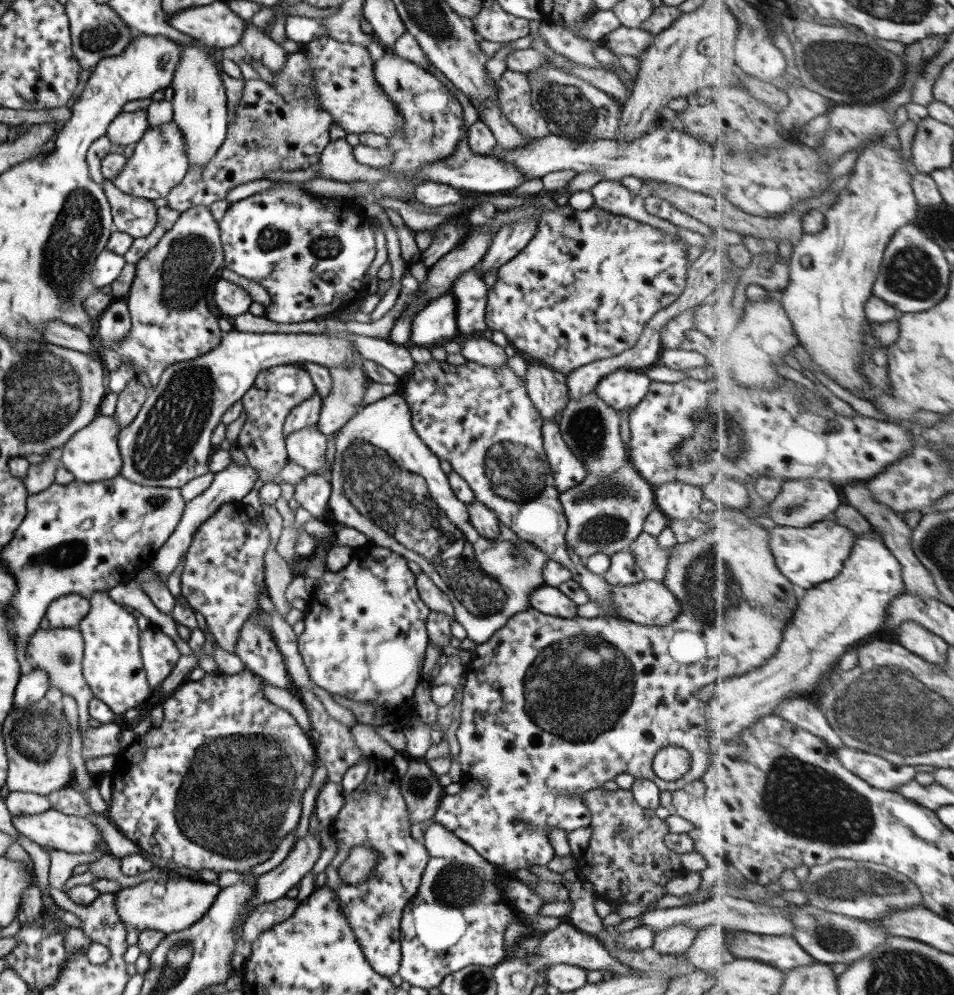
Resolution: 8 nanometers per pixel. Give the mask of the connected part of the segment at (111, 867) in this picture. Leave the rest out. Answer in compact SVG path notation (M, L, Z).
M108 851L99 859L88 863L88 866L90 872L94 873L98 879L113 880L117 884L120 884L122 889L157 878L164 871L160 867L152 867L148 872L143 872L136 876L126 876L121 871L121 858Z

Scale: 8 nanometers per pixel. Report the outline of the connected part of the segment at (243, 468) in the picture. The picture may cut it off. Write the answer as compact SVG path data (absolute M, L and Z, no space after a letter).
M232 462L226 469L217 472L213 476L211 485L202 492L201 495L196 496L195 499L185 503L185 509L182 516L174 529L174 532L168 537L168 540L161 546L160 551L156 554L156 558L152 560L150 566L152 566L152 573L156 574L158 581L162 581L164 585L167 584L168 577L176 570L176 567L180 564L180 557L190 549L191 542L193 541L196 531L199 530L200 525L208 520L208 517L212 516L221 504L230 502L240 502L246 494L254 488L254 483L259 478L256 469L253 466L247 464L236 464Z

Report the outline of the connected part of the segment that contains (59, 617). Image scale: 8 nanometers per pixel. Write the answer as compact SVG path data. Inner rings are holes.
M72 594L53 601L45 616L52 628L75 628L88 615L89 610L89 600Z

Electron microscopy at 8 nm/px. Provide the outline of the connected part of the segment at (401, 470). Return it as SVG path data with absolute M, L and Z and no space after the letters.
M394 392L388 396L385 396L381 399L379 399L376 402L372 402L368 404L365 407L362 407L361 409L358 409L358 412L340 429L334 432L331 436L336 434L336 453L334 457L334 462L331 468L331 472L327 475L330 482L331 482L331 495L329 496L329 510L334 515L334 520L337 520L336 525L344 526L344 527L350 527L355 528L356 530L359 530L362 532L362 534L365 534L368 538L368 541L374 542L374 544L378 545L382 549L389 549L390 551L396 552L398 555L402 555L403 558L408 562L414 562L418 564L418 567L424 574L427 574L427 576L432 580L432 583L441 591L444 592L450 598L450 602L452 602L454 607L454 615L453 620L460 623L467 633L467 639L473 642L476 642L476 644L482 644L483 642L486 642L487 640L490 640L490 637L492 637L500 628L504 628L506 624L508 624L508 620L510 618L514 617L516 614L520 612L524 612L525 610L528 610L530 606L530 597L532 596L532 592L534 590L538 590L540 586L546 586L546 582L544 581L544 564L548 562L548 559L540 549L538 549L537 546L534 546L531 541L526 541L525 539L521 539L520 542L510 542L506 541L502 538L487 538L484 537L482 534L479 533L473 526L473 524L470 522L469 519L469 512L467 509L467 504L463 503L456 495L455 492L452 490L450 481L448 480L448 472L445 472L445 470L441 467L441 459L439 459L429 448L424 444L424 441L416 434L416 431L414 430L413 424L412 424L412 415L410 412L410 407L408 406L408 403L406 402L406 399L400 392Z

